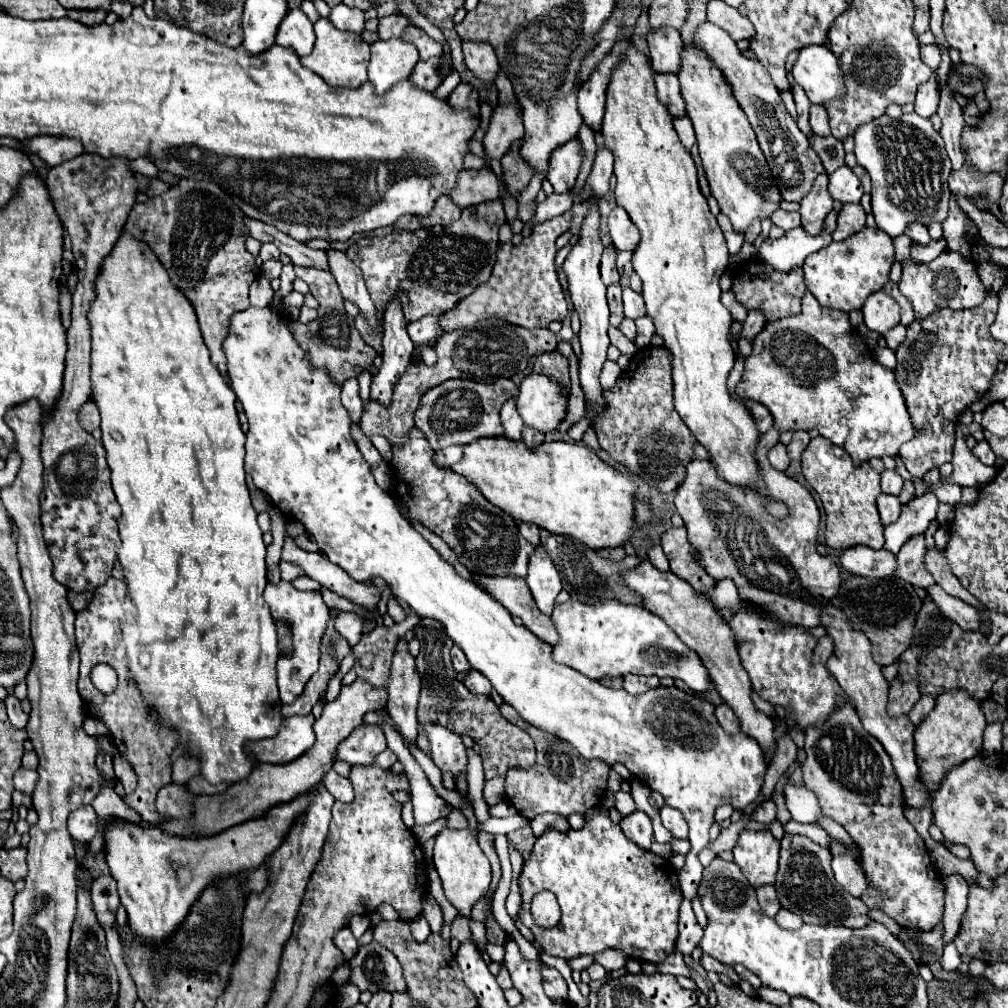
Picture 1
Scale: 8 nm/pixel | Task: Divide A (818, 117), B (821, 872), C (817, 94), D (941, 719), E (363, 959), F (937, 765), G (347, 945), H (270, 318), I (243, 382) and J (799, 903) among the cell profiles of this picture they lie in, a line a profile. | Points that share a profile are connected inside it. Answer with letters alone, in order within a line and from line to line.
A
B J
C
D F
E
G
H I

